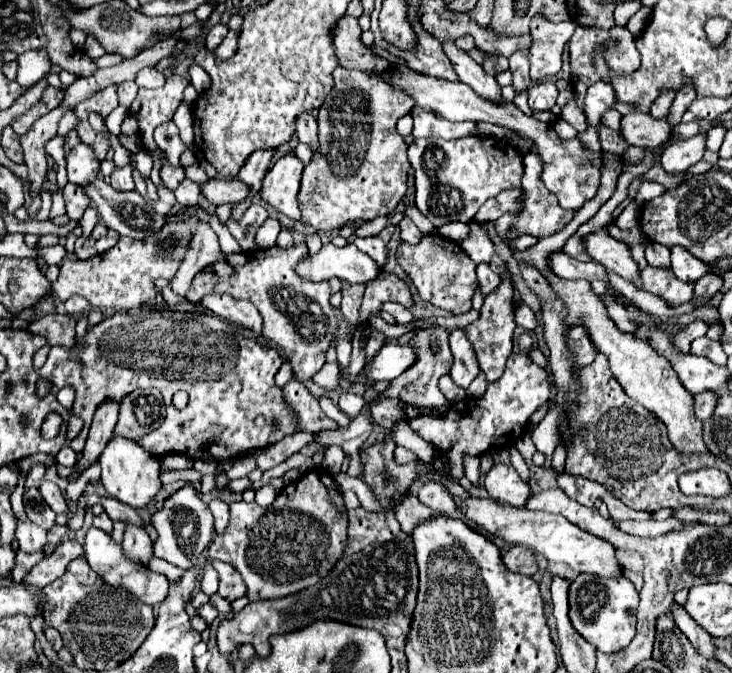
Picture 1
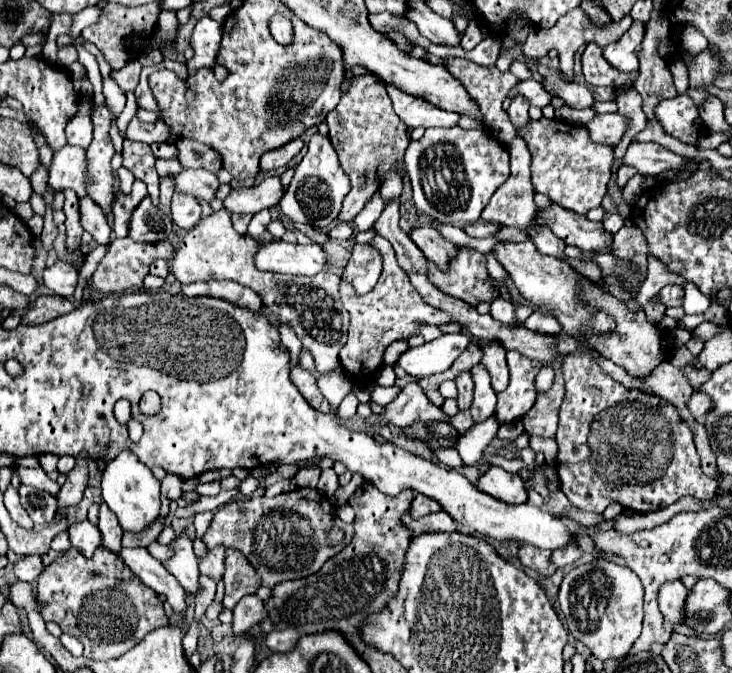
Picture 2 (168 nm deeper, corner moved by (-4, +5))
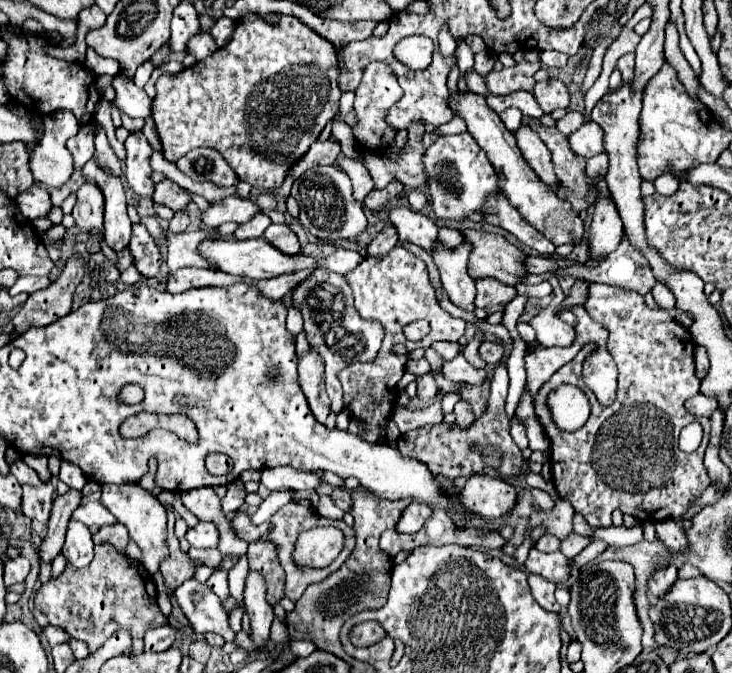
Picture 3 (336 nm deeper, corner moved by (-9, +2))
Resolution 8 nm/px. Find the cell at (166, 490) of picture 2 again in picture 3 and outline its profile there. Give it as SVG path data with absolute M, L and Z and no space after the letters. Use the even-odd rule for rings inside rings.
M171 515L171 521L169 521L169 537L167 537L169 557L161 565L161 573L163 573L165 585L175 591L183 581L187 581L187 579L191 579L195 575L195 563L189 559L187 553L181 553L179 541L173 535L173 523L175 523L175 517Z

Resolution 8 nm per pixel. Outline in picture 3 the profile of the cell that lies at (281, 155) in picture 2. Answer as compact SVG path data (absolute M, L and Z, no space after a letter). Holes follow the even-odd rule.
M315 141L311 145L311 149L307 151L307 155L293 165L289 175L293 175L297 179L307 169L313 169L319 165L333 165L337 161L339 153L341 153L341 145L337 141Z

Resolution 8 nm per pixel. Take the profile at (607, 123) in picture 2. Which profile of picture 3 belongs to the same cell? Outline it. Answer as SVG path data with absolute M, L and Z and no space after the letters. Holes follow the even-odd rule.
M593 121L581 125L575 133L569 135L569 147L573 147L573 153L577 157L593 157L603 151L603 131Z

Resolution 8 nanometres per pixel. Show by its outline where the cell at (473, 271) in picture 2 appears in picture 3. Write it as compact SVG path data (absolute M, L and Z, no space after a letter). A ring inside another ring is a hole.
M479 279L477 281L477 299L475 307L485 309L489 315L497 311L505 311L507 303L517 297L517 291L513 285L505 285L497 279Z

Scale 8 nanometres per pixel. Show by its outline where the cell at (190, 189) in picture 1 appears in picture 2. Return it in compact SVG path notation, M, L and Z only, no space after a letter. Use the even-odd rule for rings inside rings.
M174 194L172 196L172 222L184 230L190 230L198 224L202 216L202 206L190 194Z

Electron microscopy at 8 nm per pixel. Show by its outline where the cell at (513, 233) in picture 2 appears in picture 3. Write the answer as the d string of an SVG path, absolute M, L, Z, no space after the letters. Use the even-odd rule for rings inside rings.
M435 243L435 255L433 255L439 273L443 289L447 291L453 305L473 311L475 305L475 281L467 275L467 259L469 259L469 245L459 245L455 251L445 249L443 245Z

